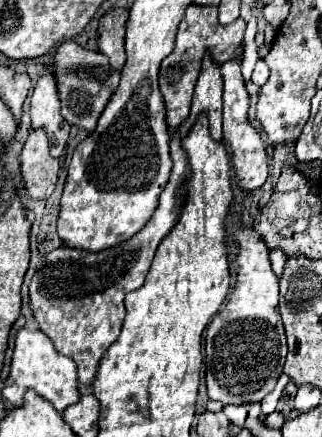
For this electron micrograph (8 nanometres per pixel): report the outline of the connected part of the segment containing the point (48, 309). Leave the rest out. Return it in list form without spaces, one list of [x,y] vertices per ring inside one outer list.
[[[179,138],[171,140],[171,158],[171,182],[167,182],[151,222],[135,234],[131,242],[123,242],[123,246],[111,250],[101,250],[99,254],[61,246],[41,260],[41,266],[31,280],[29,304],[39,330],[53,340],[59,354],[69,356],[77,364],[77,380],[83,390],[93,384],[101,356],[121,332],[125,320],[125,294],[143,286],[161,238],[179,218],[179,206],[183,202],[183,192],[179,190],[183,188],[183,178],[187,178],[187,154],[183,154]]]

